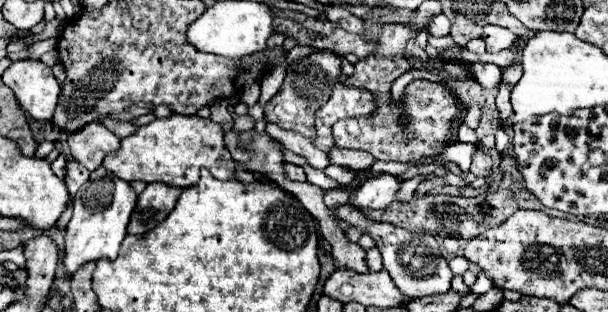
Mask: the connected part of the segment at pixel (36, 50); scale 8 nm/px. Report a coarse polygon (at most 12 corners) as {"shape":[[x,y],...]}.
{"shape":[[56,38],[38,40],[28,46],[30,58],[38,60],[42,54],[56,48]]}

